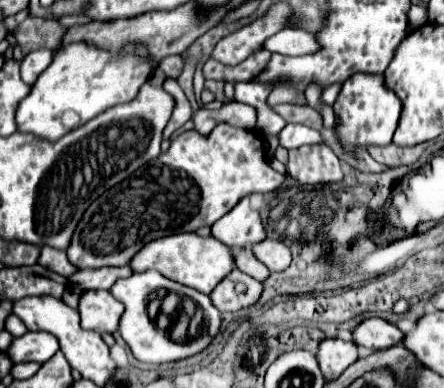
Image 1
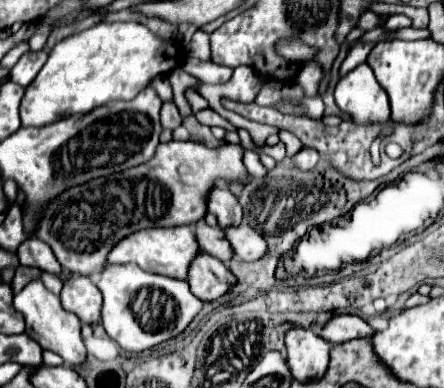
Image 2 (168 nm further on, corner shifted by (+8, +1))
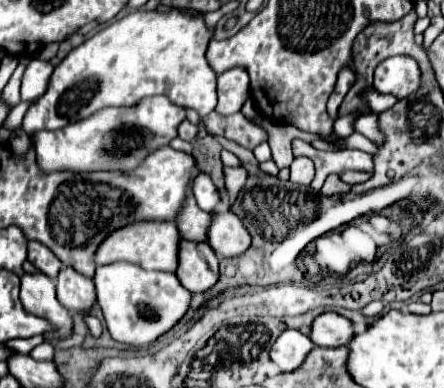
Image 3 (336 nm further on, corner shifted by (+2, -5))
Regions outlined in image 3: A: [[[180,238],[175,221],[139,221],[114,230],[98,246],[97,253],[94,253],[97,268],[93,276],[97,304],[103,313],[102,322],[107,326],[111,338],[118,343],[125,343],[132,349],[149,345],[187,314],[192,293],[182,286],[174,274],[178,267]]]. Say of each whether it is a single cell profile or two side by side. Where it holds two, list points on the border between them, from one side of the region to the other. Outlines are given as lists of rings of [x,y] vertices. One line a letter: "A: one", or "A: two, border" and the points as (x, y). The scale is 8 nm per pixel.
A: two, border (97, 266), (122, 260), (134, 263), (146, 270), (160, 270), (173, 273)

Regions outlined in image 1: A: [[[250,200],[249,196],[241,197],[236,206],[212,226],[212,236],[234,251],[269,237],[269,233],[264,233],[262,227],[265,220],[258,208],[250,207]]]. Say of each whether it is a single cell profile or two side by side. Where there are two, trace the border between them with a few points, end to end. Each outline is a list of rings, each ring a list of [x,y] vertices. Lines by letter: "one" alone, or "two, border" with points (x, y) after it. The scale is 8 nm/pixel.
A: one

